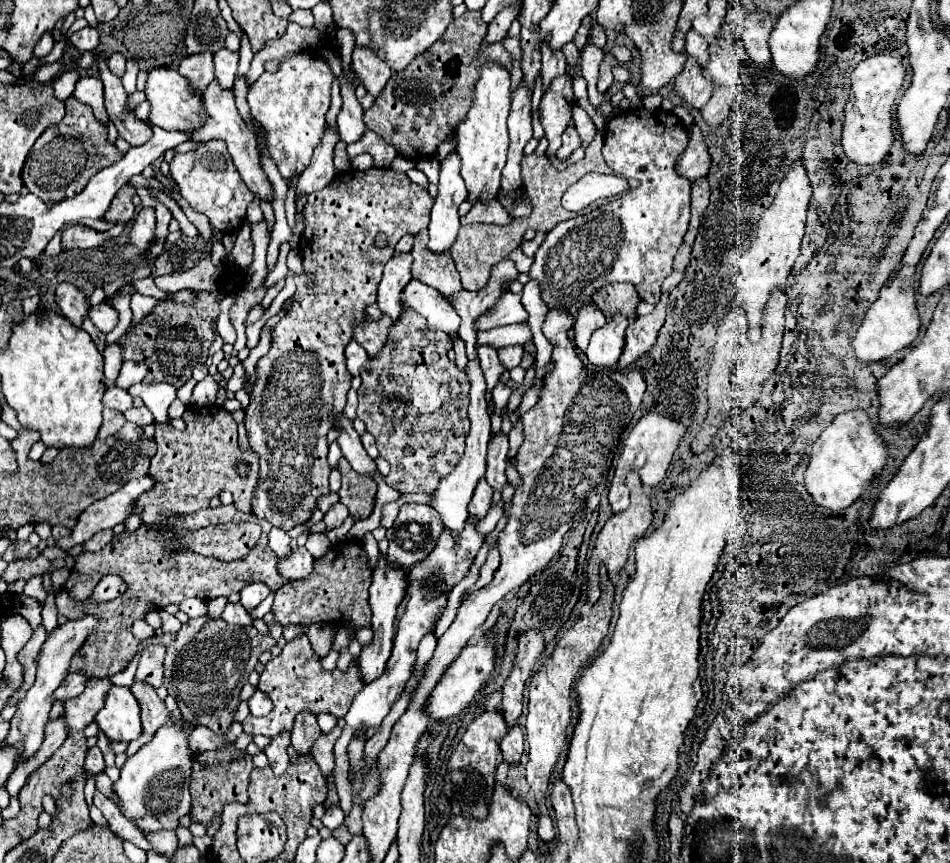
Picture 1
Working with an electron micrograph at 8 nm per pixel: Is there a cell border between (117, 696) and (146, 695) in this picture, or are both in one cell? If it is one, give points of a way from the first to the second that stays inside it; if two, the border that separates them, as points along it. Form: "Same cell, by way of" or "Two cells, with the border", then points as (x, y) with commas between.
Two cells, with the border (129, 743), (136, 740), (142, 732), (141, 709), (130, 688)

